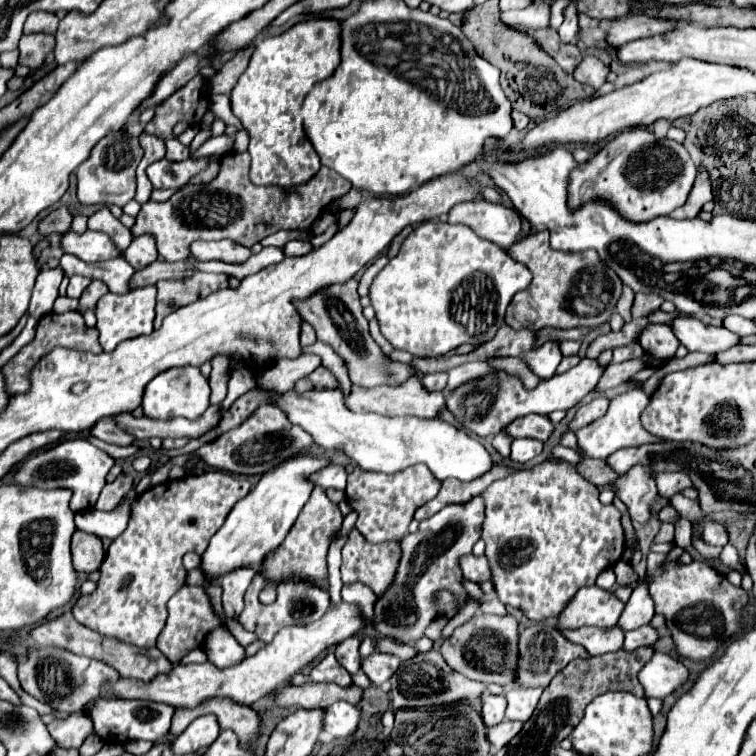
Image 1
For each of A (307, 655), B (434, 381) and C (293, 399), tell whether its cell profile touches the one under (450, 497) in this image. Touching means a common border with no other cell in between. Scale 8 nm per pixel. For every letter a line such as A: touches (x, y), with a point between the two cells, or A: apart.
A: apart
B: apart
C: touches (470, 480)

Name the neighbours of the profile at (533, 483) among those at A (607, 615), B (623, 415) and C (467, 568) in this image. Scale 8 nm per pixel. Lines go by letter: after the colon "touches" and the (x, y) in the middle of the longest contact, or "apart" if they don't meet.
A: touches (572, 598)
B: apart
C: touches (488, 565)

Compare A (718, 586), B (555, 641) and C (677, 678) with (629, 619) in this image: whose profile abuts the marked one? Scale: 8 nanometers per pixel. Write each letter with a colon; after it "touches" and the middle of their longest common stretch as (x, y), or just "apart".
A: touches (650, 594)
B: apart
C: apart

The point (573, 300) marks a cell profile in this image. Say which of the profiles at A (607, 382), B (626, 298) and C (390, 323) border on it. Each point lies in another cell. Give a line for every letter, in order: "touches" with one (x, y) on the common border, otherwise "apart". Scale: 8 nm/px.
A: apart
B: touches (618, 298)
C: touches (521, 289)

